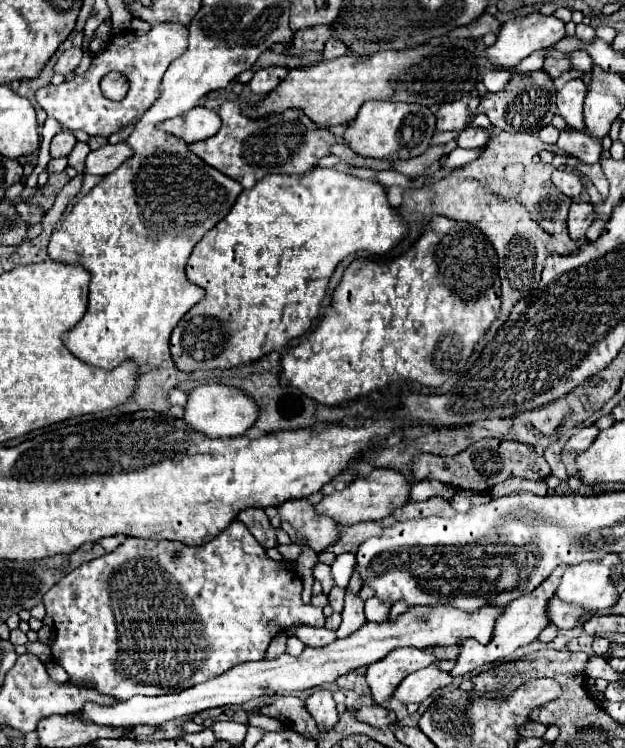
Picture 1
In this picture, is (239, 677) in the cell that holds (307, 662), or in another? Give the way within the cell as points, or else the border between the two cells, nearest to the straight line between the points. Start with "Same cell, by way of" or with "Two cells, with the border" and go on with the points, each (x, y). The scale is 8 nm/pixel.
Same cell, by way of (240, 680)

